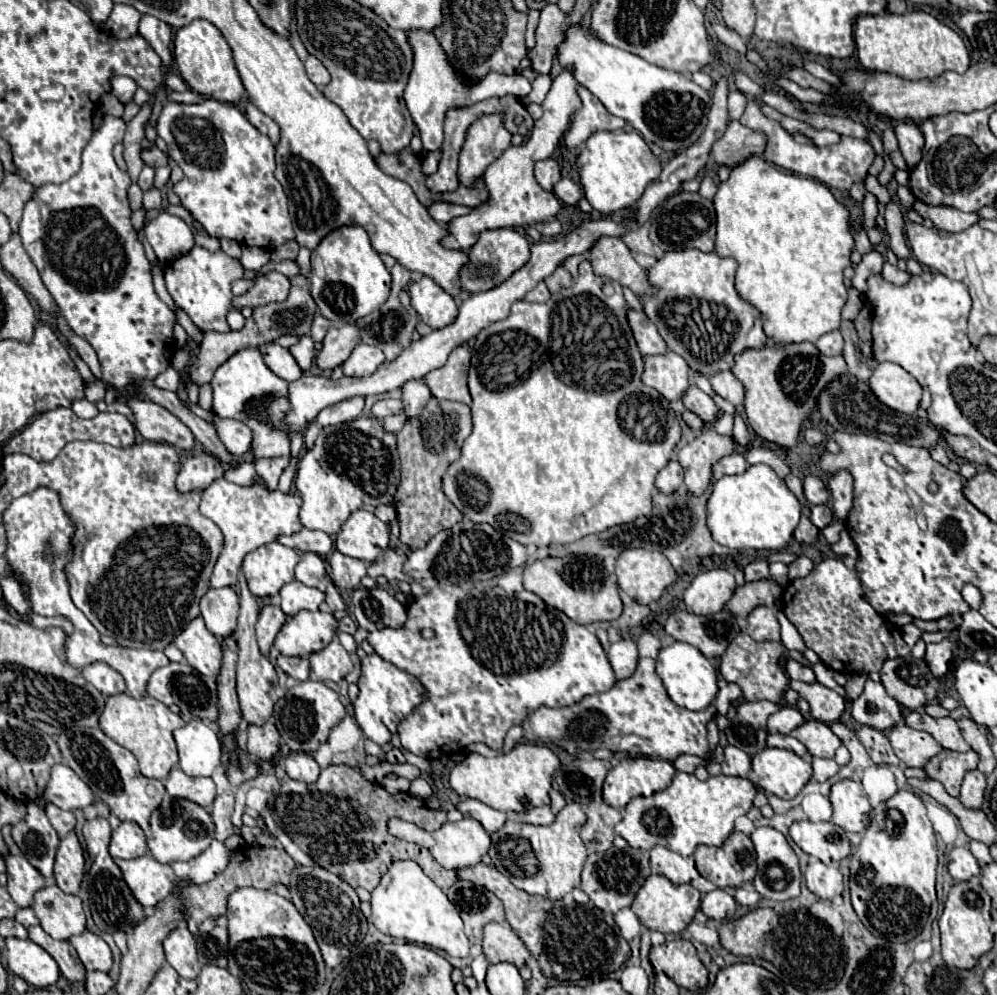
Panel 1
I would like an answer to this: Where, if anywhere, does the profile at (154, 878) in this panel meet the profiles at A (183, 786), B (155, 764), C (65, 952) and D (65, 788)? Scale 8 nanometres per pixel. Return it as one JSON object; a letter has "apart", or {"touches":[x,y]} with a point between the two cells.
{"A":"apart","B":"apart","C":"apart","D":"apart"}

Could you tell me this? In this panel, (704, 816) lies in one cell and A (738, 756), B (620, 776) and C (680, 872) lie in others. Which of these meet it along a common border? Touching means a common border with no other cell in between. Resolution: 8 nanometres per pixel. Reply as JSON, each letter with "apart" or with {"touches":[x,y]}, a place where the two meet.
{"A":{"touches":[734,775]},"B":{"touches":[651,794]},"C":{"touches":[666,848]}}

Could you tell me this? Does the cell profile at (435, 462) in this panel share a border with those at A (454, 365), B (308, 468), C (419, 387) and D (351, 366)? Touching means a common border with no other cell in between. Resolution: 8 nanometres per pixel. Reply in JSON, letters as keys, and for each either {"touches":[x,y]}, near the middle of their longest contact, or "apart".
{"A":{"touches":[451,400]},"B":{"touches":[400,467]},"C":{"touches":[420,411]},"D":"apart"}

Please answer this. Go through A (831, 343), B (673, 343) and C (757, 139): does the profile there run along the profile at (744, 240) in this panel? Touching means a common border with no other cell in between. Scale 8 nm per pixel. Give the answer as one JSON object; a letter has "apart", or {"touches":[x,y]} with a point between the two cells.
{"A":{"touches":[826,332]},"B":{"touches":[738,293]},"C":{"touches":[746,158]}}

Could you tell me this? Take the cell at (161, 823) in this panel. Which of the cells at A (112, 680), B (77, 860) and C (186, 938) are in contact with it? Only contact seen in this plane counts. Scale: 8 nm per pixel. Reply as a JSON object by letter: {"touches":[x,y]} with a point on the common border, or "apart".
{"A":"apart","B":"apart","C":"apart"}

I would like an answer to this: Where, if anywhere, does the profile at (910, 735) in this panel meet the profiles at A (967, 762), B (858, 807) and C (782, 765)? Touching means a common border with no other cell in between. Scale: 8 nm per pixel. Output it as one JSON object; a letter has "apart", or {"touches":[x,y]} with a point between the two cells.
{"A":{"touches":[932,757]},"B":"apart","C":"apart"}

